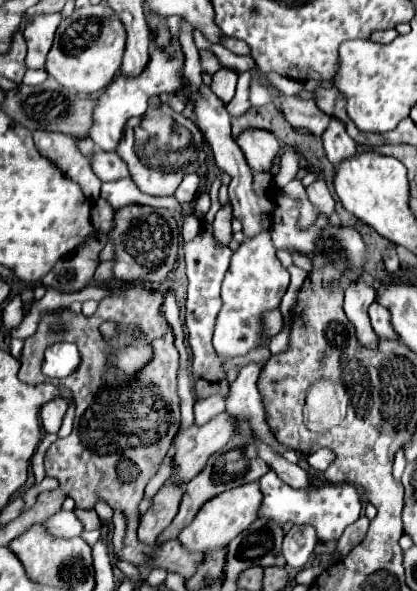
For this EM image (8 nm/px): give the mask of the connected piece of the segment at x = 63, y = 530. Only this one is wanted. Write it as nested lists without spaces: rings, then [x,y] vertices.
[[[57,511],[55,515],[51,515],[45,523],[43,523],[45,531],[55,535],[55,537],[77,537],[83,531],[83,525],[79,523],[79,519],[75,517],[73,511]]]

